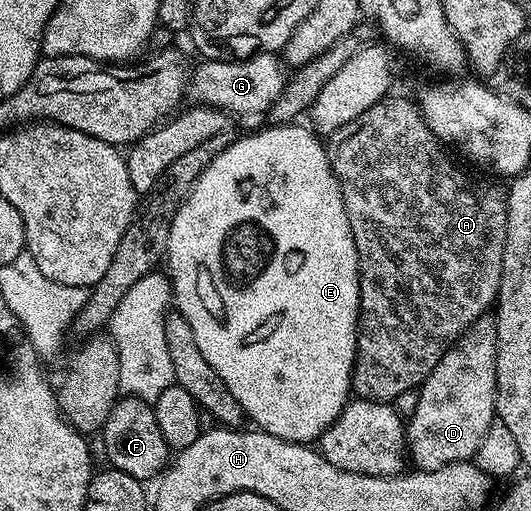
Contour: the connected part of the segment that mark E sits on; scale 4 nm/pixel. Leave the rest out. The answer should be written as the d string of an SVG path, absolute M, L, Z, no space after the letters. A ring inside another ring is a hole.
M298 123L266 127L252 136L240 135L228 148L221 150L213 162L209 162L173 218L165 264L171 267L169 277L174 307L187 319L189 326L193 326L193 334L197 337L201 354L205 354L205 362L209 362L209 366L221 374L221 382L229 386L233 398L237 398L242 406L246 419L252 420L256 429L277 438L294 444L310 445L318 441L342 413L353 392L351 371L355 369L355 346L359 342L359 255L353 242L343 195L320 137L306 127L299 128Z

